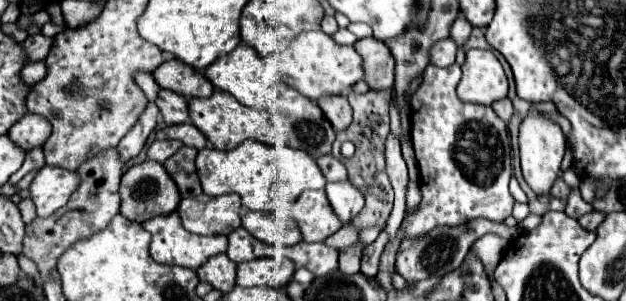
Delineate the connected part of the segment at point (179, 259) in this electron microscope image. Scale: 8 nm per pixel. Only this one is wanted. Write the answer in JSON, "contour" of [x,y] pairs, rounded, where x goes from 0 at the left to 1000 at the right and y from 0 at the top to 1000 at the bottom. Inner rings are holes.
{"contour":[[[272,708],[265,721],[246,721],[233,741],[227,741],[227,754],[243,781],[243,807],[240,807],[243,860],[249,874],[262,874],[262,880],[284,880],[284,887],[297,887],[297,894],[316,894],[335,854],[361,841],[361,821],[364,821],[364,794],[358,781],[351,781],[351,787],[323,787],[323,781],[300,774],[291,754],[291,734],[288,734],[284,708]]]}

